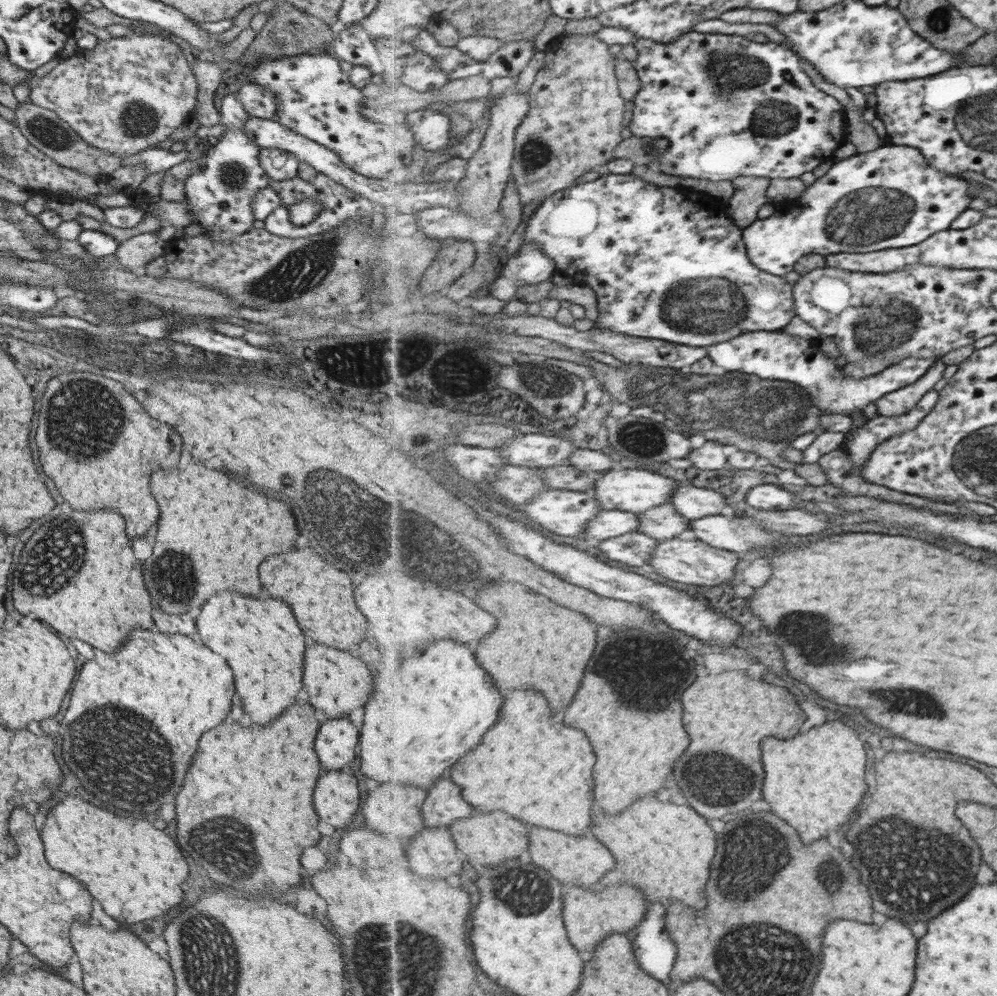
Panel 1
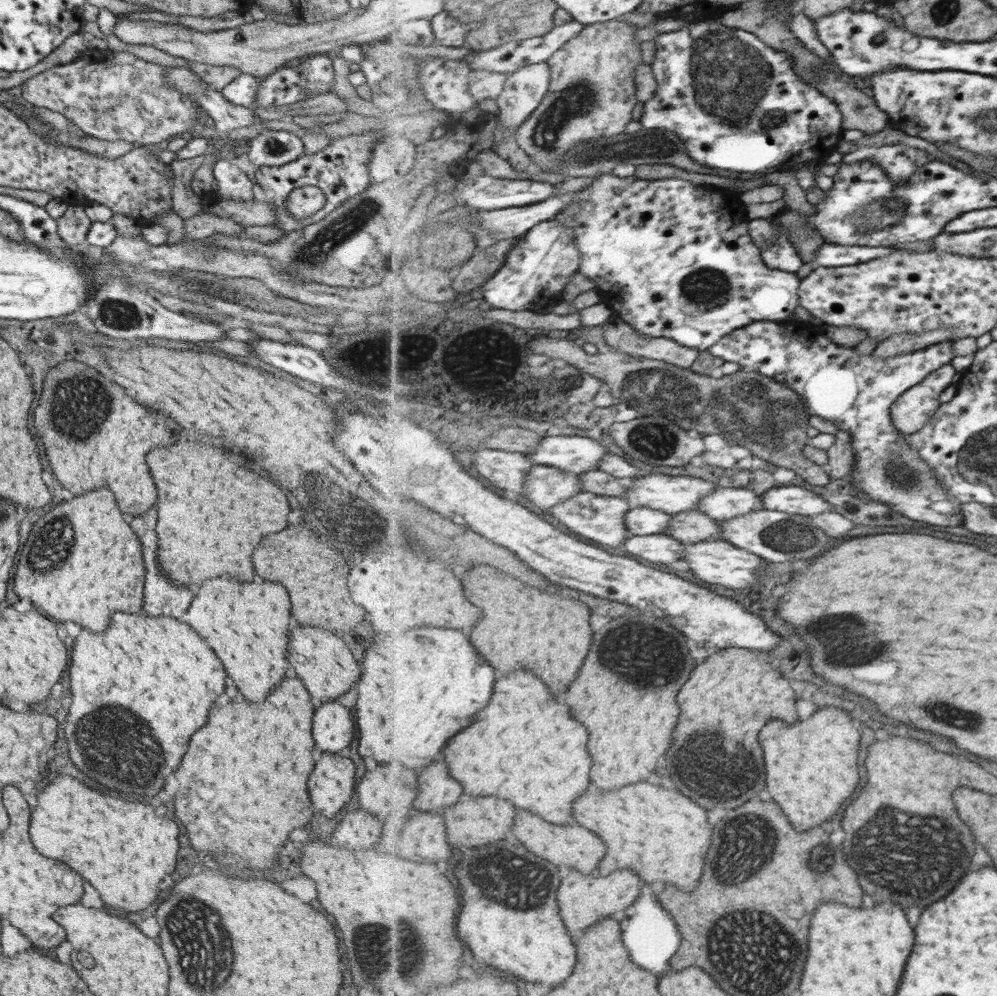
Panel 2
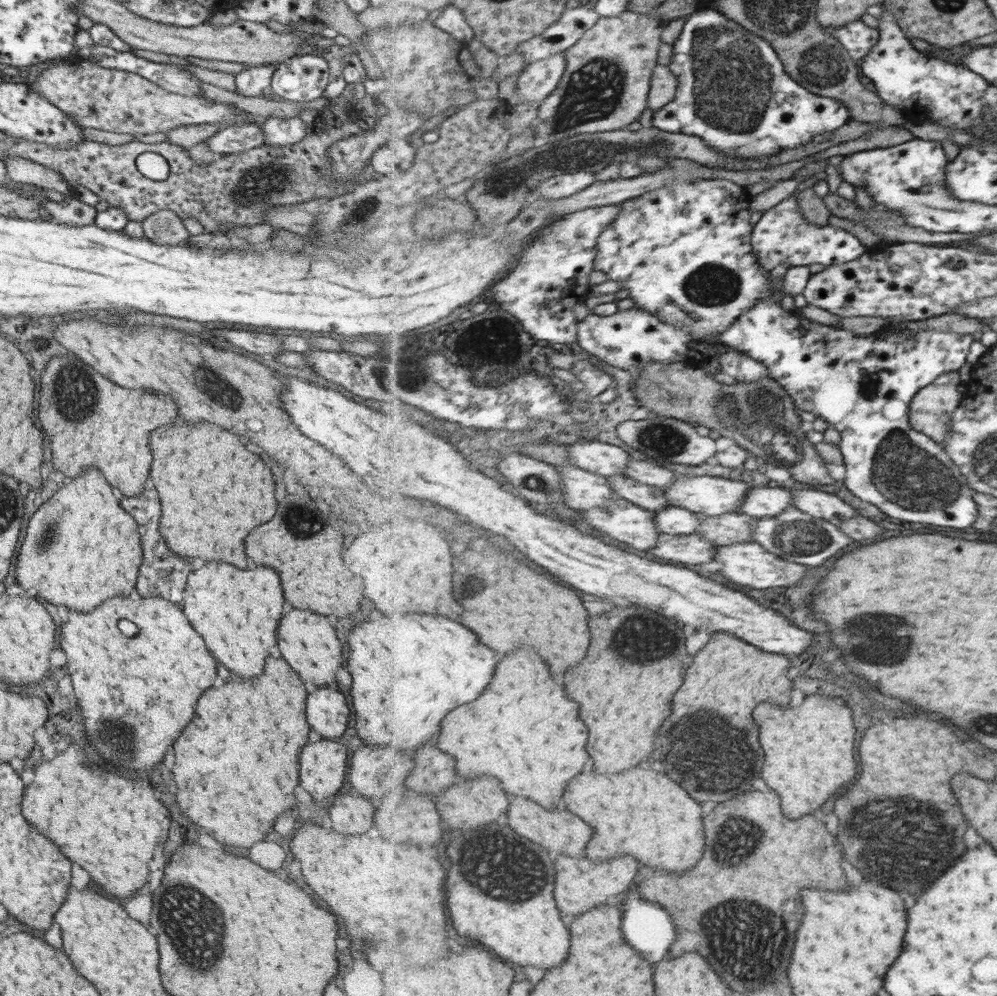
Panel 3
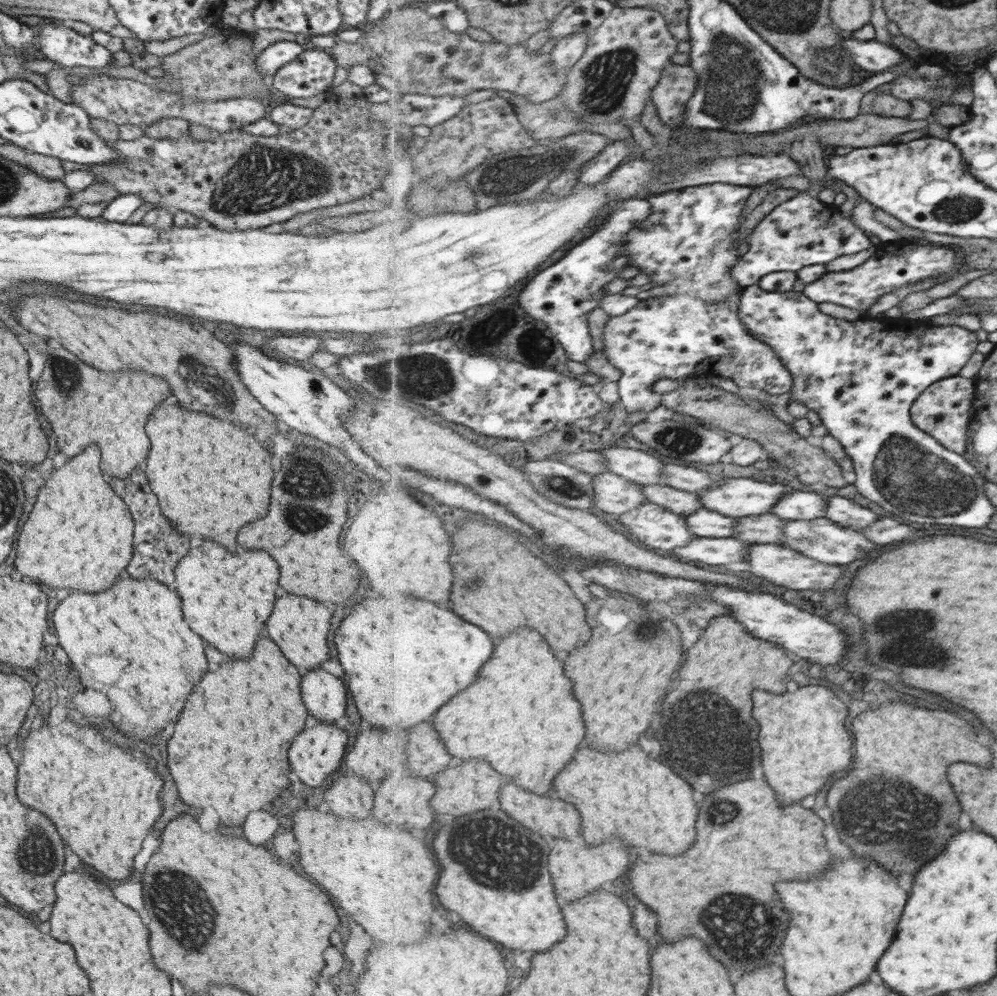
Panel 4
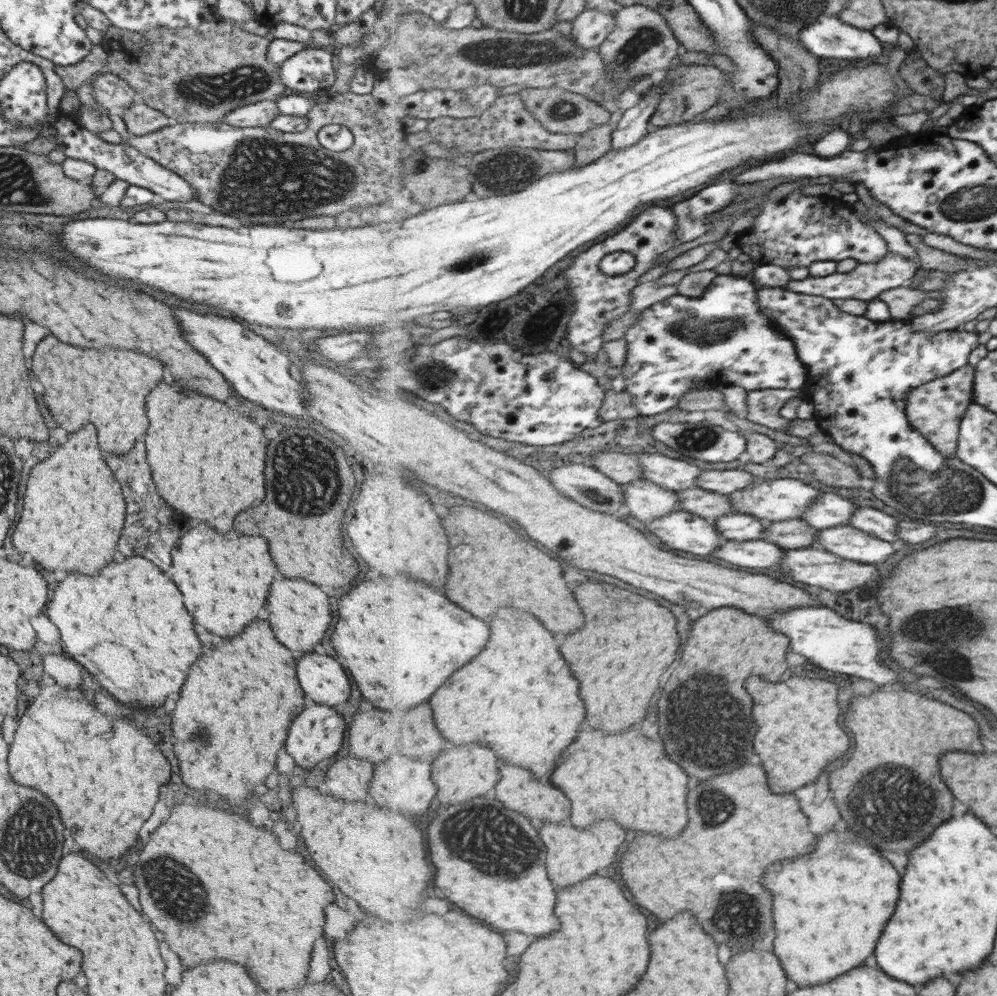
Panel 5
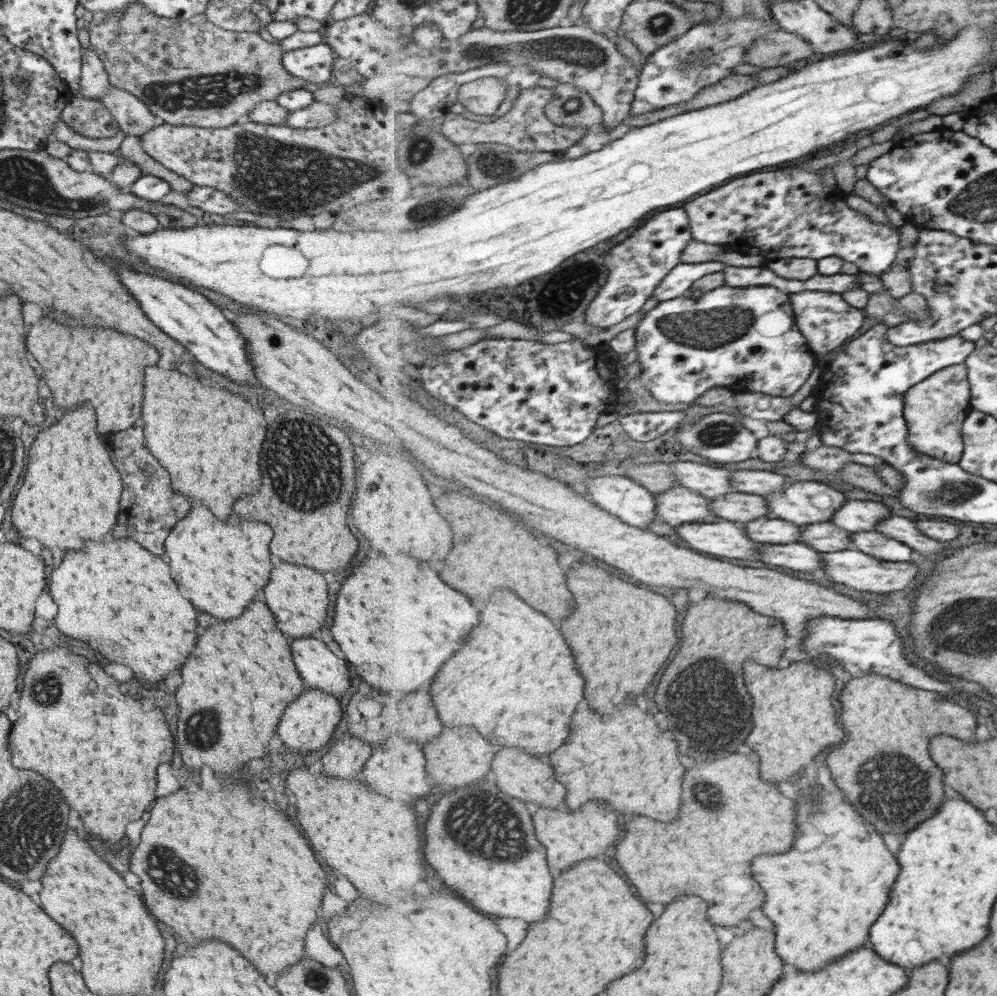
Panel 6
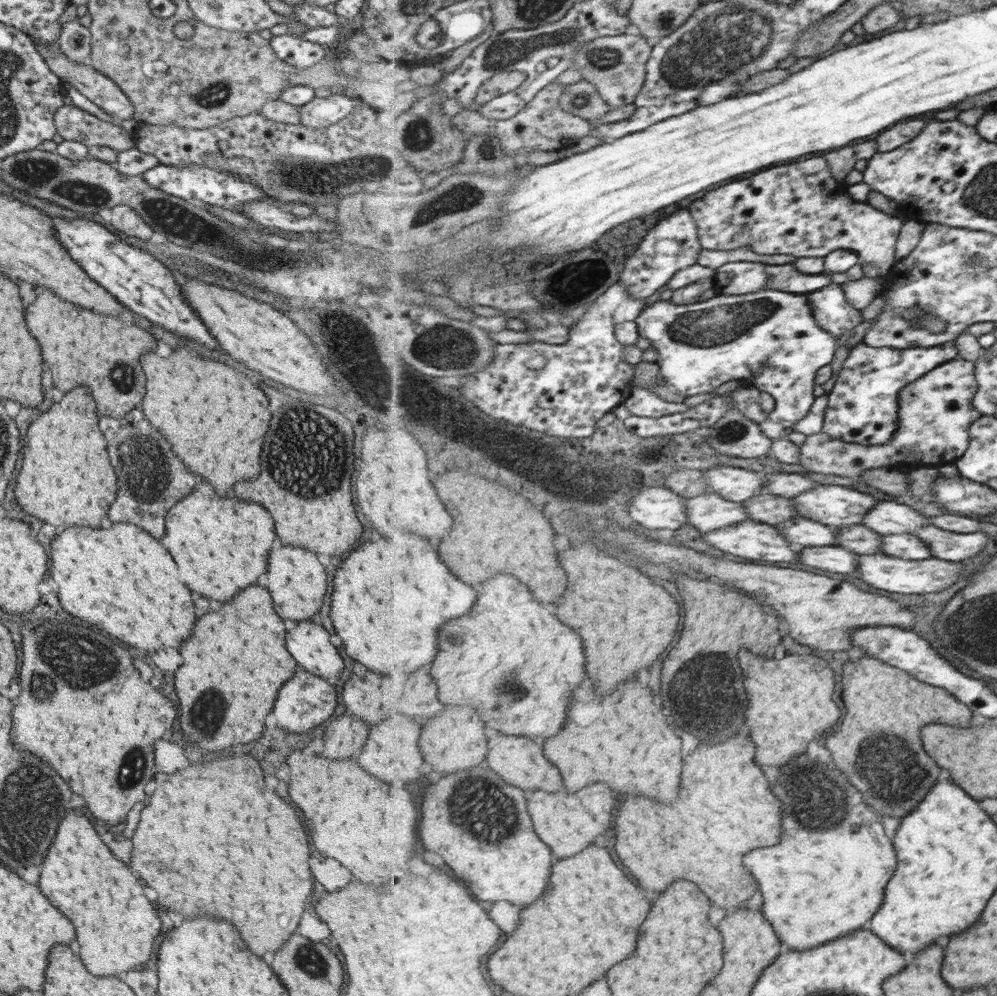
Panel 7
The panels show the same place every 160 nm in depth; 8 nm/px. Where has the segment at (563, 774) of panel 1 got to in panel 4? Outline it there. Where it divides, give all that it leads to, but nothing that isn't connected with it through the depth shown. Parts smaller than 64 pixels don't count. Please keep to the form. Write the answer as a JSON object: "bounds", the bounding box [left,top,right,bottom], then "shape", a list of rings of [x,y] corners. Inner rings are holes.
{"bounds":[435,628,587,796],"shape":[[[523,628],[497,644],[493,658],[481,670],[481,678],[439,710],[435,728],[455,758],[467,760],[483,756],[491,760],[495,770],[523,784],[521,788],[541,796],[549,794],[555,778],[573,760],[587,732],[581,702],[573,696],[573,682],[565,676],[563,662],[551,652],[547,640],[531,628]]]}

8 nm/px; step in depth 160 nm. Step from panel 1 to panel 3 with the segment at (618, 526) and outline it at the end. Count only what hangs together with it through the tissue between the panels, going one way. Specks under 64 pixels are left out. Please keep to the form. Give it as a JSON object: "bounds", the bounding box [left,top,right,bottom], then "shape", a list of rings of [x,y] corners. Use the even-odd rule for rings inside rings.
{"bounds":[654,506,702,536],"shape":[[[669,506],[654,511],[654,521],[657,528],[667,536],[697,534],[702,523],[700,513],[677,506]]]}

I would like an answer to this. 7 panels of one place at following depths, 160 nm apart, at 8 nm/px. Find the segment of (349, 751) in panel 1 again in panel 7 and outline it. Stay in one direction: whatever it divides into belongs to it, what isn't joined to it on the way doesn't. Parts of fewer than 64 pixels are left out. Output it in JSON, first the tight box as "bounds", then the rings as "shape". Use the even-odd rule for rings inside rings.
{"bounds":[285,620,343,678],"shape":[[[309,620],[299,622],[285,634],[285,648],[301,668],[319,678],[339,676],[343,668],[343,660],[329,643],[327,632]]]}

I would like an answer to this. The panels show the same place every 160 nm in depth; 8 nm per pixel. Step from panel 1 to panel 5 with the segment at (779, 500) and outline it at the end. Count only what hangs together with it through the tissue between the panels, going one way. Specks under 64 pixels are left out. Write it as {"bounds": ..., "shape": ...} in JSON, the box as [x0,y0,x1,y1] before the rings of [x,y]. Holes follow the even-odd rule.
{"bounds":[850,505,900,542],"shape":[[[863,505],[856,508],[850,520],[850,524],[859,530],[876,535],[889,542],[897,542],[899,523],[900,521],[895,516],[874,507]]]}

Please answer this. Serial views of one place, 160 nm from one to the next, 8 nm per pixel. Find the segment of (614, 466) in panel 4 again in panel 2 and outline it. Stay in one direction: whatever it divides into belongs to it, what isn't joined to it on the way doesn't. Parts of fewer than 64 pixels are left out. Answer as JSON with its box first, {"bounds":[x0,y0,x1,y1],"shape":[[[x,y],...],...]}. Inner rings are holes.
{"bounds":[529,435,607,475],"shape":[[[556,435],[543,437],[540,443],[529,453],[530,458],[537,465],[555,466],[561,470],[580,475],[598,468],[598,462],[607,454],[606,446],[593,440],[593,438],[583,436],[563,436]]]}

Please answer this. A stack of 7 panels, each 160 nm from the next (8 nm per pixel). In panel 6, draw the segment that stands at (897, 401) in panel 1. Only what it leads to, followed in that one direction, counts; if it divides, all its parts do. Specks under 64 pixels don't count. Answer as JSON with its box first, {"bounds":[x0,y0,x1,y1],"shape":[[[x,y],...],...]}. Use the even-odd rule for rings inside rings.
{"bounds":[904,363,972,463],"shape":[[[963,363],[943,368],[912,386],[904,398],[904,415],[909,425],[908,439],[918,451],[936,459],[959,463],[964,456],[964,422],[972,410],[972,389],[968,366]]]}

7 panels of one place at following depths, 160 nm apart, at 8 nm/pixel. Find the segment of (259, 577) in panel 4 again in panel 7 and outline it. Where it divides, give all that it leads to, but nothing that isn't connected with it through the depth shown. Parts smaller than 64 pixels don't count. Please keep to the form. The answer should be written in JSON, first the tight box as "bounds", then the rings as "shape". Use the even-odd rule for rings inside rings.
{"bounds":[159,482,273,602],"shape":[[[201,482],[197,490],[167,512],[165,536],[159,542],[169,550],[177,564],[179,578],[189,592],[227,602],[265,572],[267,550],[273,538],[273,522],[259,504],[245,504],[229,498],[221,500],[213,494],[209,484]]]}

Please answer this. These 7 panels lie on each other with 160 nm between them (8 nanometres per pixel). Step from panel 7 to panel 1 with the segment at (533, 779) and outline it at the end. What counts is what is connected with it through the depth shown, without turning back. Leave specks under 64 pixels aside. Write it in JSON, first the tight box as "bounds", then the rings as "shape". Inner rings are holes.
{"bounds":[529,827,615,887],"shape":[[[531,827],[529,848],[531,863],[547,869],[563,885],[598,887],[603,876],[615,871],[615,858],[607,846],[603,846],[597,838],[581,838],[581,836],[565,836],[558,831],[547,828]]]}

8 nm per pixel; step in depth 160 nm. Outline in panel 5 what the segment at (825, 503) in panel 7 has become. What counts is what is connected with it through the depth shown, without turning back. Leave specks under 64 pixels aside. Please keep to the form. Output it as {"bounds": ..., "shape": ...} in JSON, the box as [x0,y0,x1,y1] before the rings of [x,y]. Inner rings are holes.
{"bounds":[728,478,823,522],"shape":[[[780,478],[773,482],[763,481],[751,483],[746,489],[728,495],[734,509],[739,513],[756,516],[765,522],[801,519],[802,514],[815,502],[823,492],[813,488],[810,483],[798,479]]]}

